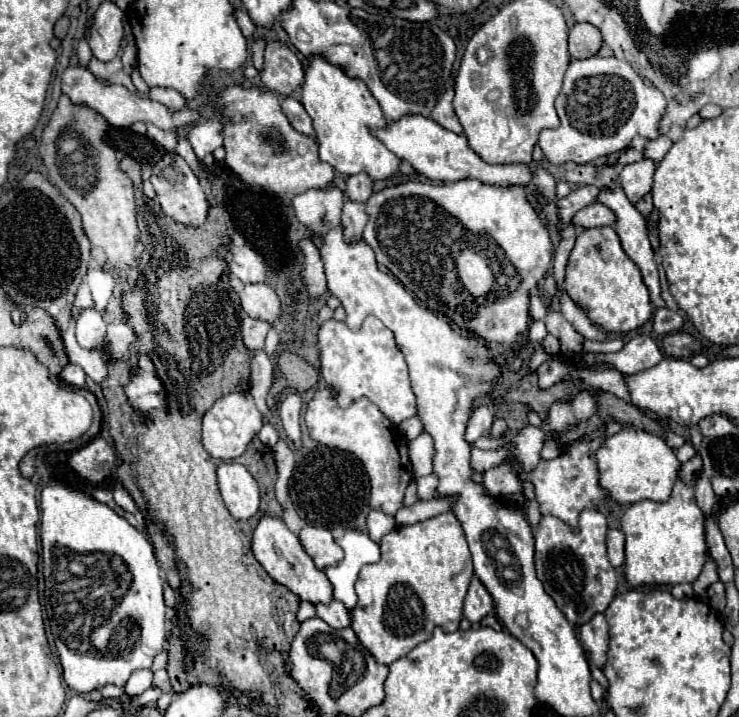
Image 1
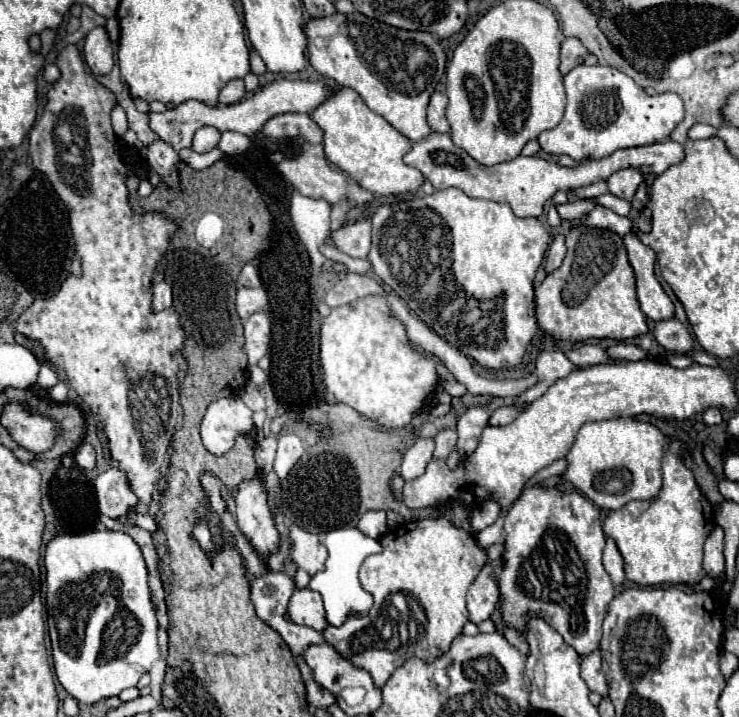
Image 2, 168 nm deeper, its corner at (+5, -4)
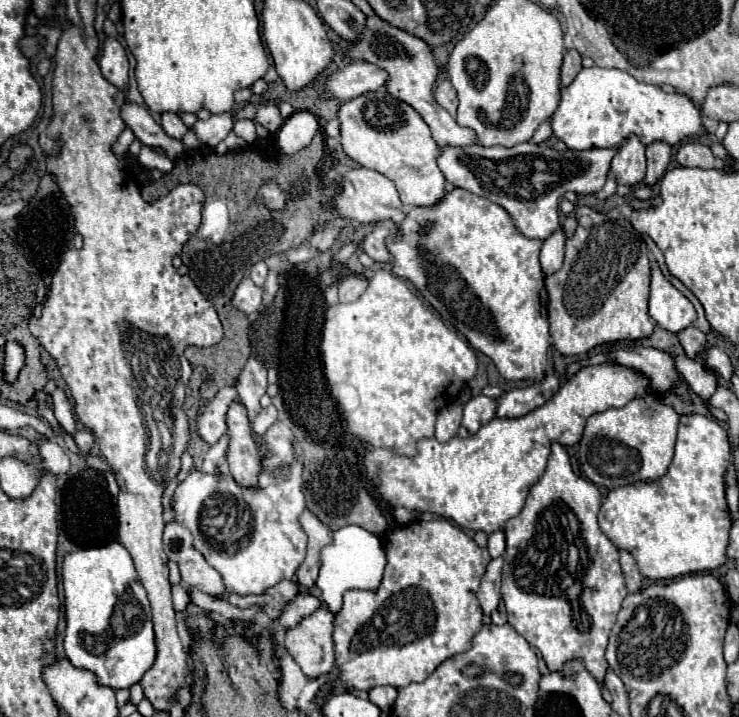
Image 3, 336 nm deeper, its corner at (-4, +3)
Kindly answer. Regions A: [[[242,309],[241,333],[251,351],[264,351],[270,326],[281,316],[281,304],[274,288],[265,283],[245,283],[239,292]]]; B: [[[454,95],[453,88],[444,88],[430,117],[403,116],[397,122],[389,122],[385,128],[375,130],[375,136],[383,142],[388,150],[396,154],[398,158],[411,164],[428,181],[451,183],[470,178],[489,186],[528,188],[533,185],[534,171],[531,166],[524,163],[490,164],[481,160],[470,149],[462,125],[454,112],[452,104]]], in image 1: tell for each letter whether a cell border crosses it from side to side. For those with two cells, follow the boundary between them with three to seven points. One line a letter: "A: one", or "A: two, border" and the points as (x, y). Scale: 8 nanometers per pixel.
A: two, border (244, 316), (266, 320), (270, 325)
B: two, border (428, 117), (456, 133), (463, 133)

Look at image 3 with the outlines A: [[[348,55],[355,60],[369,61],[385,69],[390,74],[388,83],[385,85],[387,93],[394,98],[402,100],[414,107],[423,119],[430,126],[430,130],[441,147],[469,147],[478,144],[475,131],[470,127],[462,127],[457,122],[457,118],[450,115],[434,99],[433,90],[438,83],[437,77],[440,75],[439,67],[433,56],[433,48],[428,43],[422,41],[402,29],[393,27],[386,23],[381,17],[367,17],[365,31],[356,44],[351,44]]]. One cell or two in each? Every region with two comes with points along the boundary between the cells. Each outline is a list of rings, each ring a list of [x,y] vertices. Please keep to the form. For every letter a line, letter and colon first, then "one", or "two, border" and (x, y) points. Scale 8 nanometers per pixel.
A: one

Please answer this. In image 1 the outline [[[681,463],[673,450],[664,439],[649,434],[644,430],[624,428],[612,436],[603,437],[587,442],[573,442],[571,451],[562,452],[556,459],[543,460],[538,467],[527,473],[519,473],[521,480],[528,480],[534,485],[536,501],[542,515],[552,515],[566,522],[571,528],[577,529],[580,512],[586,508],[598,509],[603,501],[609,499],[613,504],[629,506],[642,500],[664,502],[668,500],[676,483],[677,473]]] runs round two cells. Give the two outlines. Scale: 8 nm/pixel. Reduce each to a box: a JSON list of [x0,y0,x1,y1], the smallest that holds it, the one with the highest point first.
[[593,428,681,507],[519,437,608,529]]

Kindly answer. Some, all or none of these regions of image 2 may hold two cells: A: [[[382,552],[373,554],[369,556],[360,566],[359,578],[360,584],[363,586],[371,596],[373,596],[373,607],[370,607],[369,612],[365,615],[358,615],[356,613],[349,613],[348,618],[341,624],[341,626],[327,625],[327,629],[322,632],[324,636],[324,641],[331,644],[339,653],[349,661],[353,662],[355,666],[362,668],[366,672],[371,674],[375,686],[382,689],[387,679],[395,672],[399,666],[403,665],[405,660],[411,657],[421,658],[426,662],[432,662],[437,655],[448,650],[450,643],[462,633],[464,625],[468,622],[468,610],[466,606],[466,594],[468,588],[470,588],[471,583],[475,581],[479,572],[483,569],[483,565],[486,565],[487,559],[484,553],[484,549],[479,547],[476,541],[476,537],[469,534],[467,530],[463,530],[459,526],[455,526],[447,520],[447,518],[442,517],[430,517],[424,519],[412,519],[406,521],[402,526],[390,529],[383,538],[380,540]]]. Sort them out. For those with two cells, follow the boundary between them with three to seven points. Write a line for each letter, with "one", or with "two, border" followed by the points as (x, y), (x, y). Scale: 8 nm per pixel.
A: one

